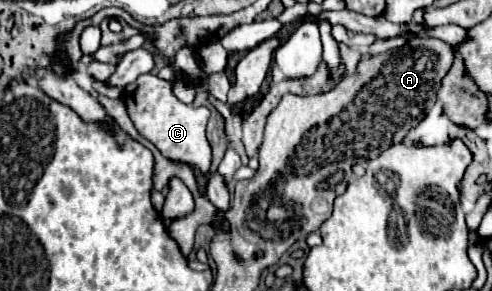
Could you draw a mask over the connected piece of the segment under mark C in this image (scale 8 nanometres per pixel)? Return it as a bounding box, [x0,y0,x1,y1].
[123,73,211,171]

